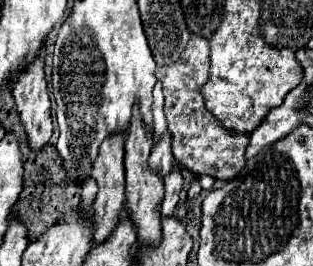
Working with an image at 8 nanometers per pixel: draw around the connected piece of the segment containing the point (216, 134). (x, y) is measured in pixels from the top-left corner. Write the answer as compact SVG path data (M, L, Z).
M192 36L186 50L182 52L182 58L178 58L178 62L172 62L170 66L156 68L156 78L164 86L166 96L164 114L168 120L168 130L172 132L174 158L198 176L208 174L218 180L232 180L246 164L244 150L250 142L250 136L226 130L218 122L218 118L214 118L214 114L206 110L202 98L202 86L206 84L208 68L210 68L208 40L202 36Z

